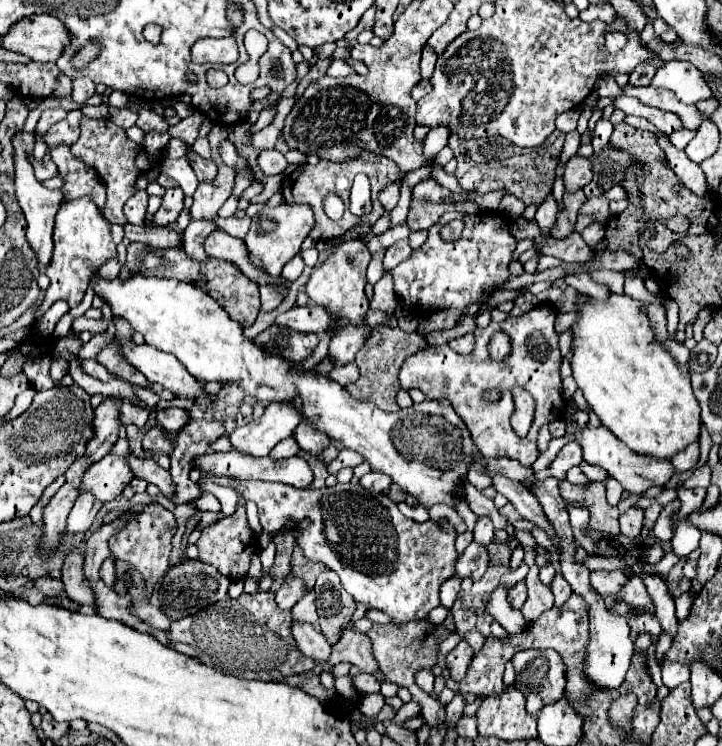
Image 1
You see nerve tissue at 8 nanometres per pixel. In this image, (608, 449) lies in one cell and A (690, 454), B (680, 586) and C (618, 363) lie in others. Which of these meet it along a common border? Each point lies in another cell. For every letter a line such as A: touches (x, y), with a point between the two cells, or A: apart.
A: touches (673, 474)
B: apart
C: touches (633, 449)

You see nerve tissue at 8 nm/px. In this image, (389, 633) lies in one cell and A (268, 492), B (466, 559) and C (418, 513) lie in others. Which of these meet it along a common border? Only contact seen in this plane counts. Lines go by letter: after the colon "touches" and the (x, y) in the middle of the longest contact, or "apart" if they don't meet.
A: touches (408, 622)
B: apart
C: apart

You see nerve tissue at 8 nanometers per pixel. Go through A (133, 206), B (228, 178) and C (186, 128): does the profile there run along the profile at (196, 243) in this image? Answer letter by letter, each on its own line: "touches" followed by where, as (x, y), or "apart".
A: apart
B: touches (202, 220)
C: apart

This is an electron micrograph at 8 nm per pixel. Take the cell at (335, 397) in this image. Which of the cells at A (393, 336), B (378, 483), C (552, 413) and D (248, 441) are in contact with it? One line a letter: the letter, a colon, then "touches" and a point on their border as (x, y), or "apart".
A: touches (370, 401)
B: touches (383, 474)
C: touches (460, 417)
D: touches (288, 402)

